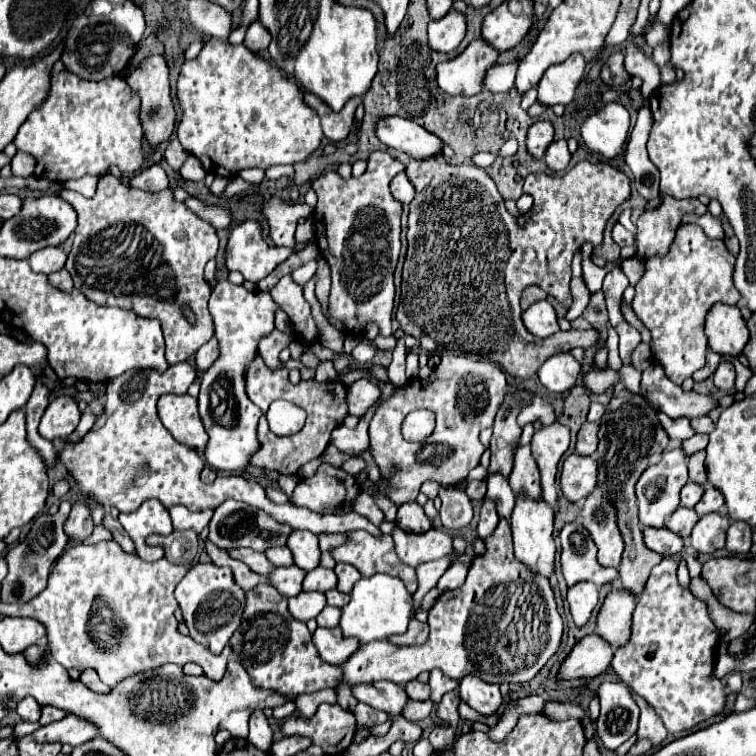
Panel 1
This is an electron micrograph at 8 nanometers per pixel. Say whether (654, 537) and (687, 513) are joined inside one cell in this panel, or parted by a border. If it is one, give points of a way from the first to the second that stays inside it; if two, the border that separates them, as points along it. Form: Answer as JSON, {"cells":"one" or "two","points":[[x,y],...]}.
{"cells":"two","points":[[664,527],[667,527],[669,530],[671,530],[671,532],[674,532],[675,534],[677,534],[677,536],[680,536],[682,539],[686,541]]}

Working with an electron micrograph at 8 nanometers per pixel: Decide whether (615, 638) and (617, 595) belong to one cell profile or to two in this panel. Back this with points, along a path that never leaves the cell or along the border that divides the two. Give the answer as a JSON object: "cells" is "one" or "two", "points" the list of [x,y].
{"cells":"one","points":[[619,617]]}

